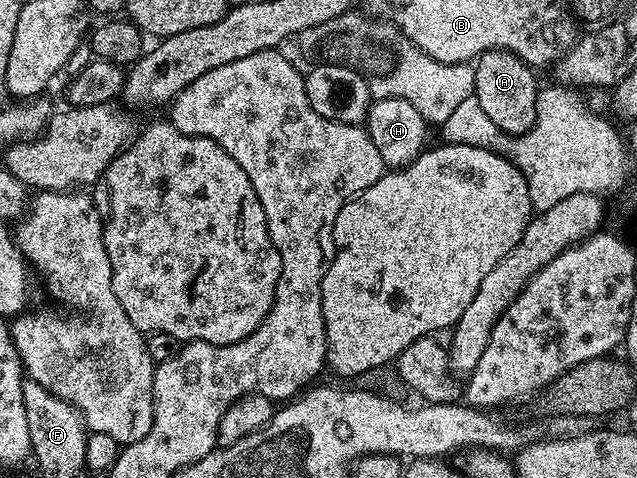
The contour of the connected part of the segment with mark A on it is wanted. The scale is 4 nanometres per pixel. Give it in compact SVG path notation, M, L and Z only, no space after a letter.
M507 50L485 52L478 56L473 64L475 70L475 86L473 95L479 98L479 106L487 113L487 118L497 124L501 132L509 136L522 136L535 122L535 102L539 91L539 83L534 69L525 64L515 54Z

